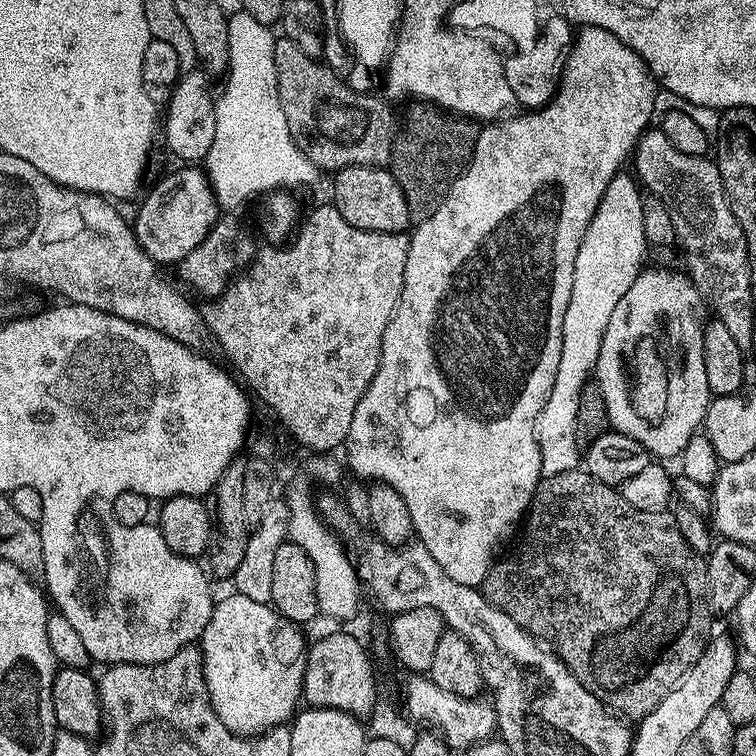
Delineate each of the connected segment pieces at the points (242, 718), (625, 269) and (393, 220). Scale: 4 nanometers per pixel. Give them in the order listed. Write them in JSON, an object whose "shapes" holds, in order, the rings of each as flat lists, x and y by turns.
{"shapes":[[[239,594,231,595,213,607,202,637,205,683,224,725,232,731,250,734,293,719,296,703,301,703,304,691,309,645,304,644,300,633,303,631,275,608,250,602,250,598]],[[617,174,614,178,610,178,610,186,606,186,606,194,602,194,602,198,598,202,598,210,594,214,592,221,589,222,588,228,584,231,584,237,580,243,578,250,578,258,574,262,574,286,570,290,570,300,566,306,566,314,562,322,562,350,558,358,558,374,554,378,554,386,550,390,550,394,546,398,546,402,542,406,542,410,536,419,536,442,539,448,539,471,544,476,553,476,554,474,562,474,563,472,577,471,578,465,582,460,582,445,578,442,578,398,582,394,585,384,589,383,590,377,596,371,596,363,598,362,598,354,602,350,602,338,606,334,606,326,610,323,610,314,614,314,614,306,618,306,618,298,622,298,622,294,626,294,626,290,630,290,630,286,634,286,634,278,638,278,644,264,644,251,649,247,646,238,642,234,642,206,645,202,645,197,640,196,642,193,641,185,638,183,635,175]],[[355,164,341,168,332,180,331,203,358,230,370,232,404,232,410,224,406,198,398,186,396,177,387,167,374,168,366,164]]]}

